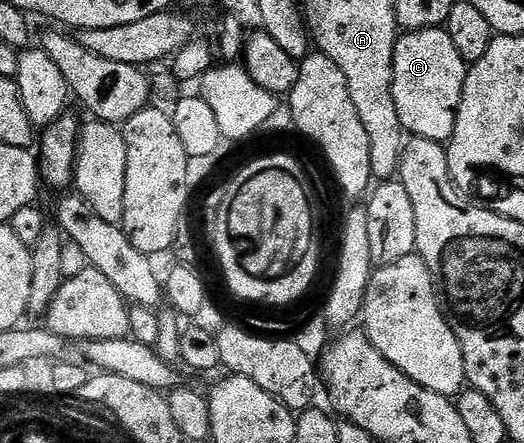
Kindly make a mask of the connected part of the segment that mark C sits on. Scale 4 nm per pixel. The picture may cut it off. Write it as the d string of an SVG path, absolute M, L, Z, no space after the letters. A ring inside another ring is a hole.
M445 27L421 28L418 32L399 35L398 44L394 47L394 101L396 114L400 114L403 129L411 137L420 140L449 141L458 125L458 107L462 101L467 71L466 59L462 57L460 50L456 50L456 42L452 42Z

